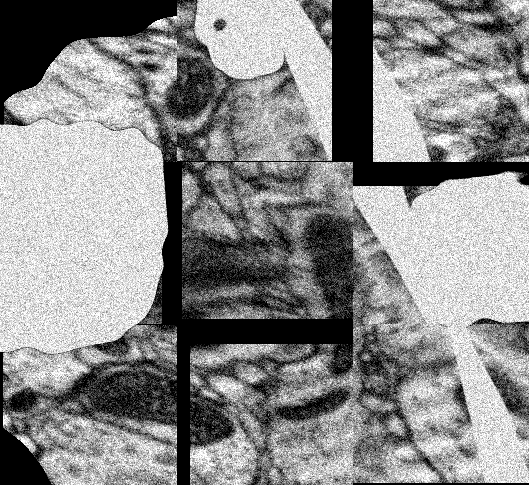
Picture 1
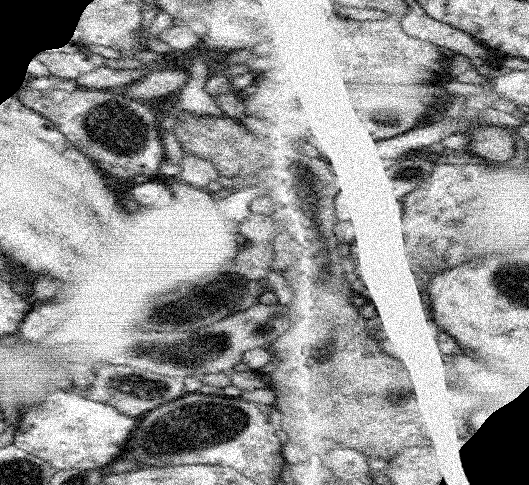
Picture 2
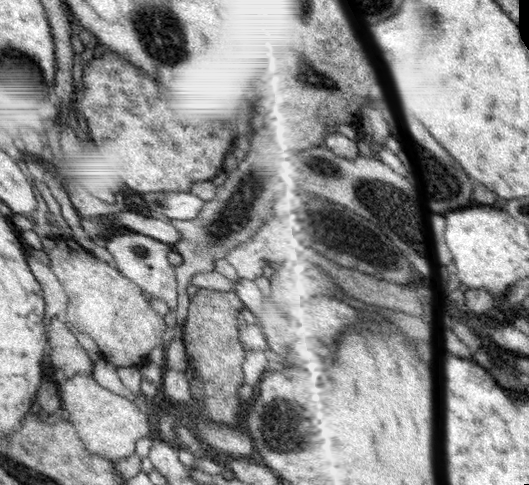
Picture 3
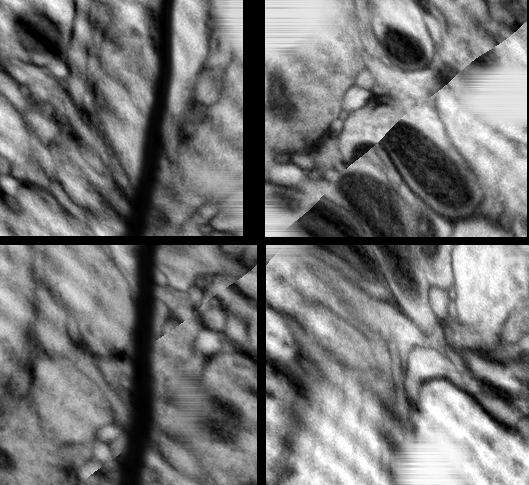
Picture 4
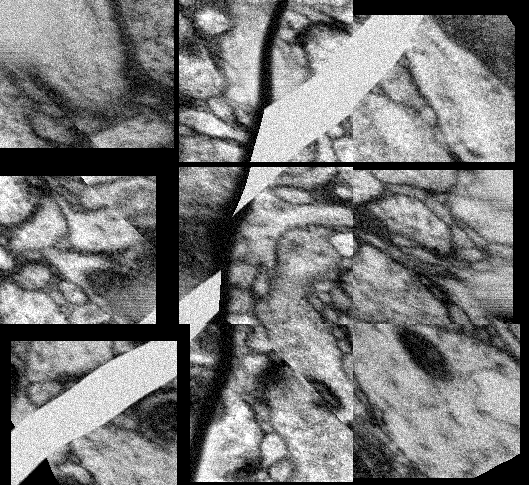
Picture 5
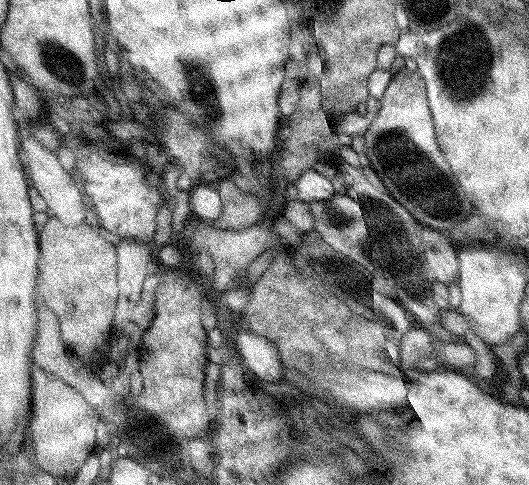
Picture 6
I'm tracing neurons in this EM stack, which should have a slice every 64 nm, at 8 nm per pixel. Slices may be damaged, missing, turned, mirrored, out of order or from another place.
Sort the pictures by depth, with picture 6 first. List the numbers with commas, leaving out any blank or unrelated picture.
6, 5, 4, 3, 2, 1

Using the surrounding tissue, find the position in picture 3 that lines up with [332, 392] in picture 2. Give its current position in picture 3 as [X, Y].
[331, 45]

